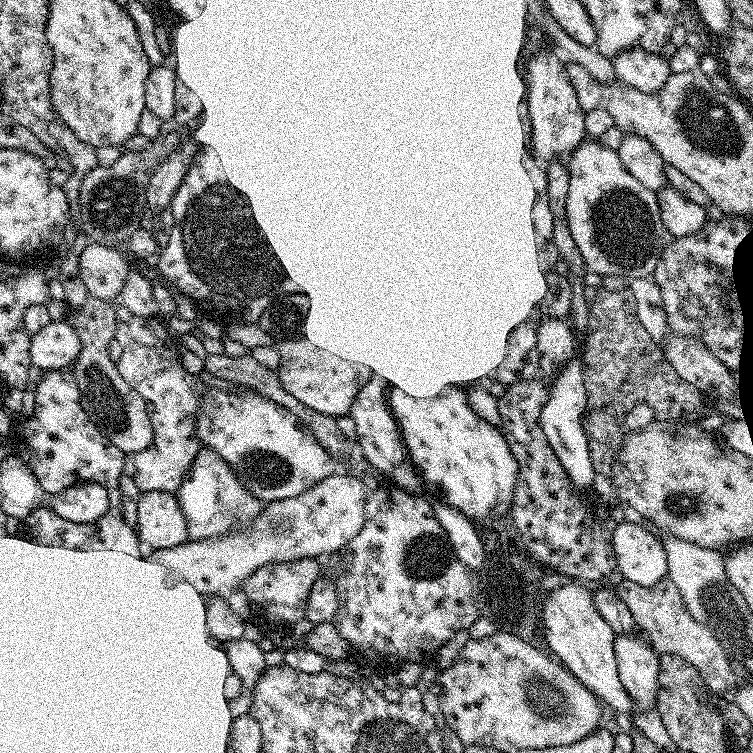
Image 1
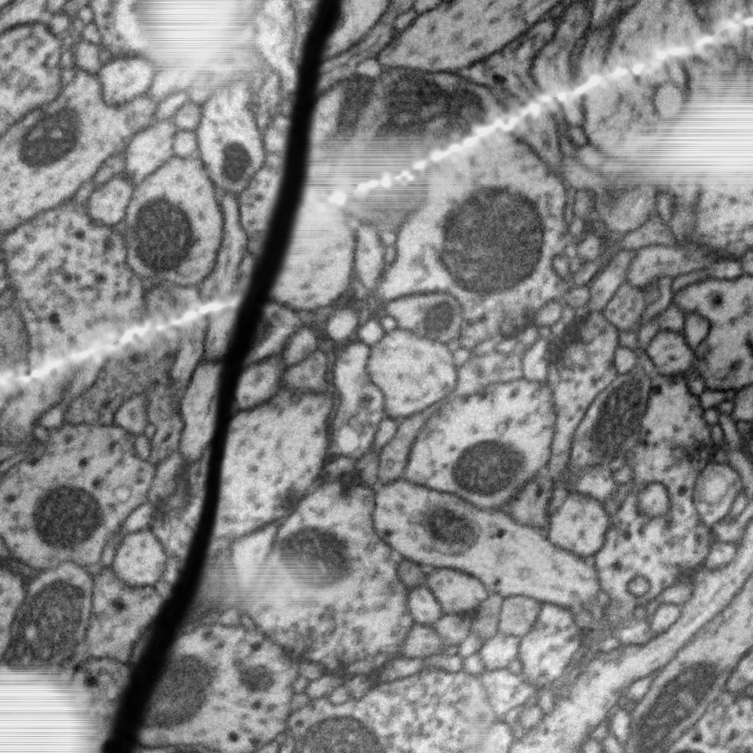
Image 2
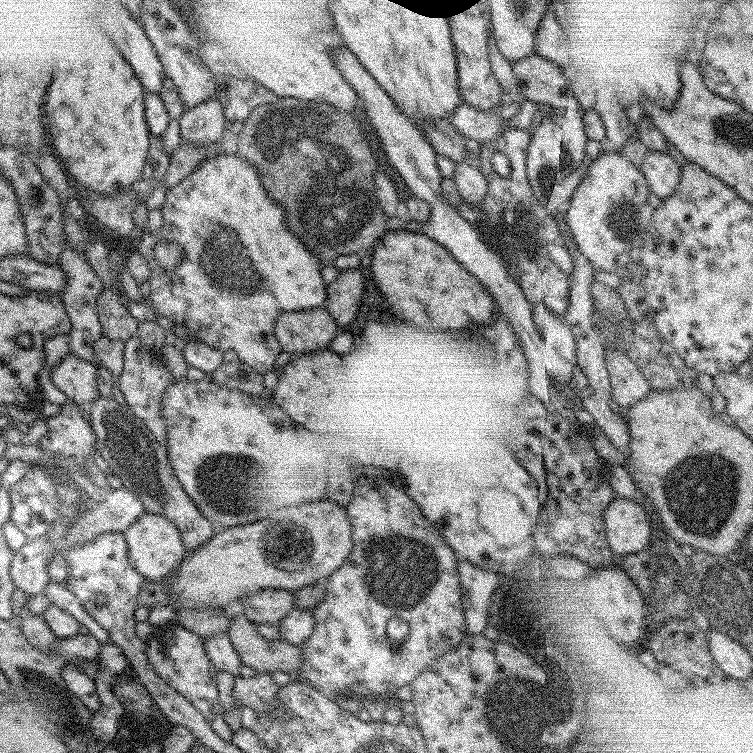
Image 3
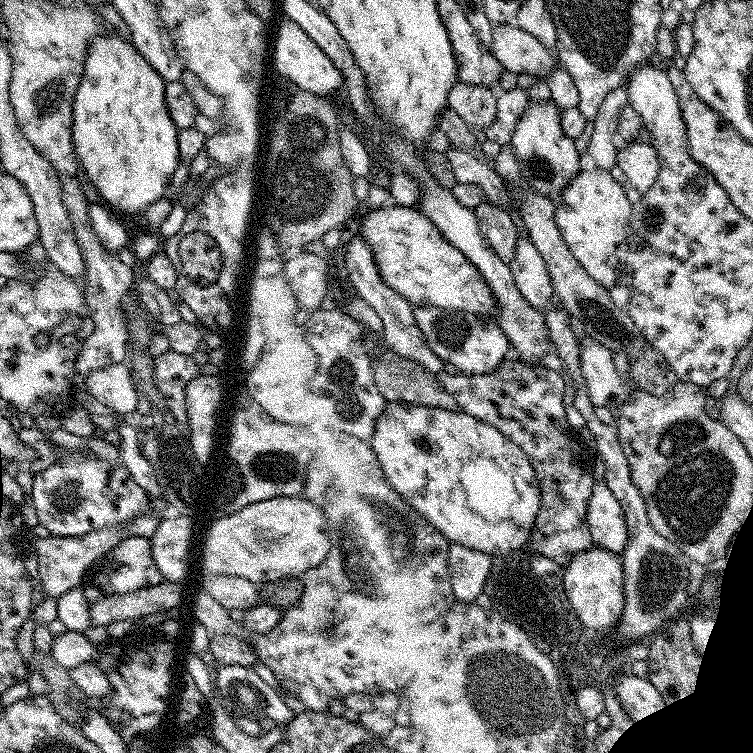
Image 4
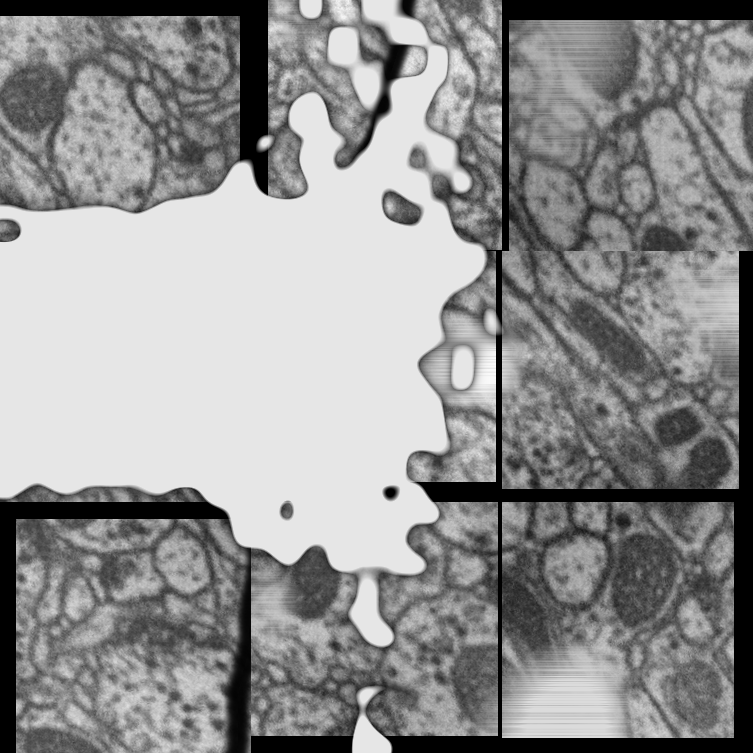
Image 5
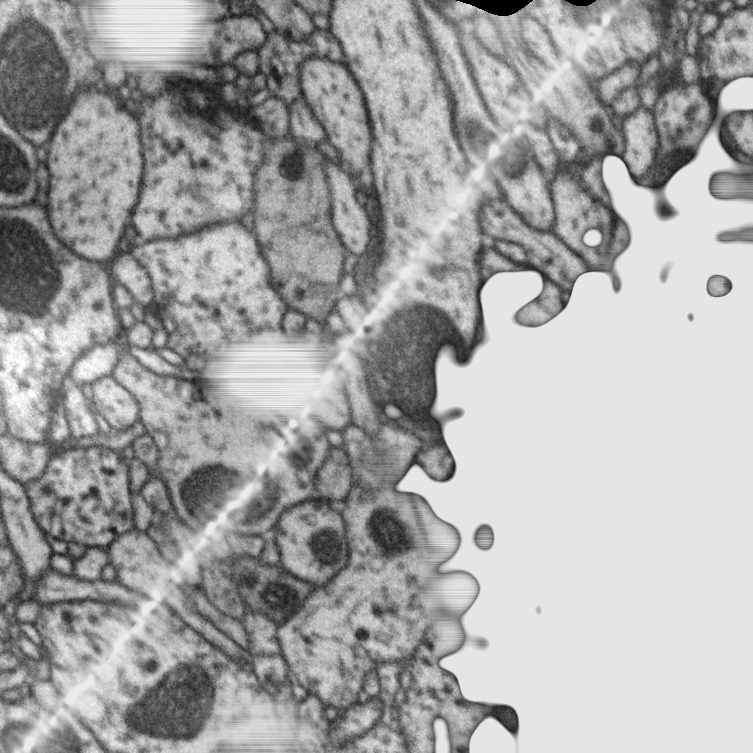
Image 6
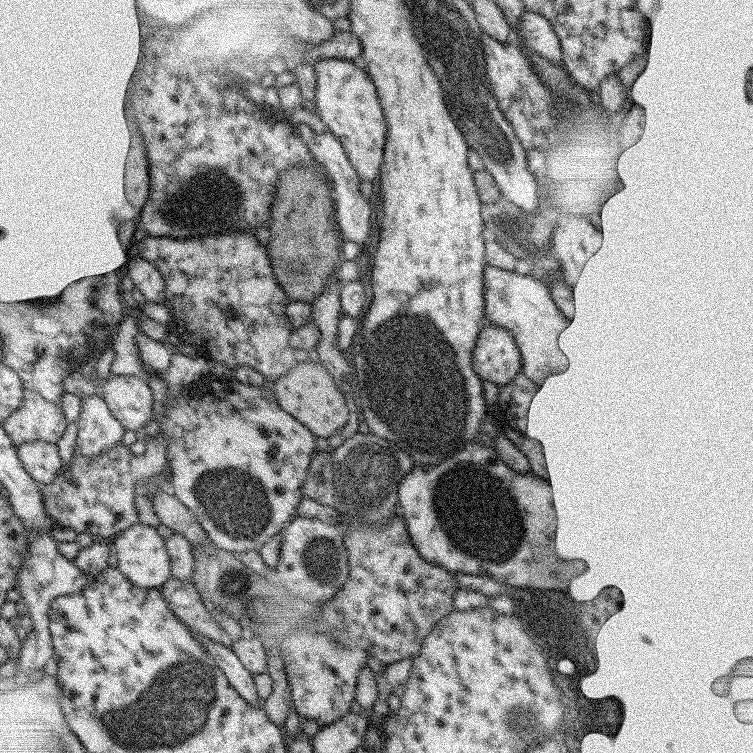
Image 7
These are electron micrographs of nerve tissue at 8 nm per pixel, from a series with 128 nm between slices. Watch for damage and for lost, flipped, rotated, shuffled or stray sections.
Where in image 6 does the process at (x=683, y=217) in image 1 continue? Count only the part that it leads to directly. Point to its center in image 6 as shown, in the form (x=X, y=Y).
(x=641, y=135)

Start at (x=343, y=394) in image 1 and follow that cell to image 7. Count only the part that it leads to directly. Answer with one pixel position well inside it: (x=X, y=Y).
(x=308, y=392)

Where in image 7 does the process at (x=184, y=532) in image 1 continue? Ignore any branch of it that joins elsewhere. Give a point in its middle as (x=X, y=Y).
(x=142, y=556)

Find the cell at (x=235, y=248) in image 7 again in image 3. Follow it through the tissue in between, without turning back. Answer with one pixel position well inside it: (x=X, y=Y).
(x=225, y=191)

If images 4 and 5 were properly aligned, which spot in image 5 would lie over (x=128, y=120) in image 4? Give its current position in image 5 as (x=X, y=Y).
(x=104, y=124)

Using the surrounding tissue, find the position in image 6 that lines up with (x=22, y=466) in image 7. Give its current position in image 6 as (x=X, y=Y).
(x=15, y=475)

